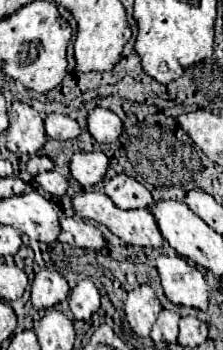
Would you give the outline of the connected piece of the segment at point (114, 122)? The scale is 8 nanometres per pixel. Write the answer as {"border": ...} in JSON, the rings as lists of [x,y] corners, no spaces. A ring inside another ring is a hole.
{"border":[[[105,108],[91,110],[87,126],[89,126],[91,136],[97,142],[101,142],[101,144],[115,142],[123,134],[123,122],[121,122],[121,118],[117,114],[113,114],[111,110],[105,110]]]}

